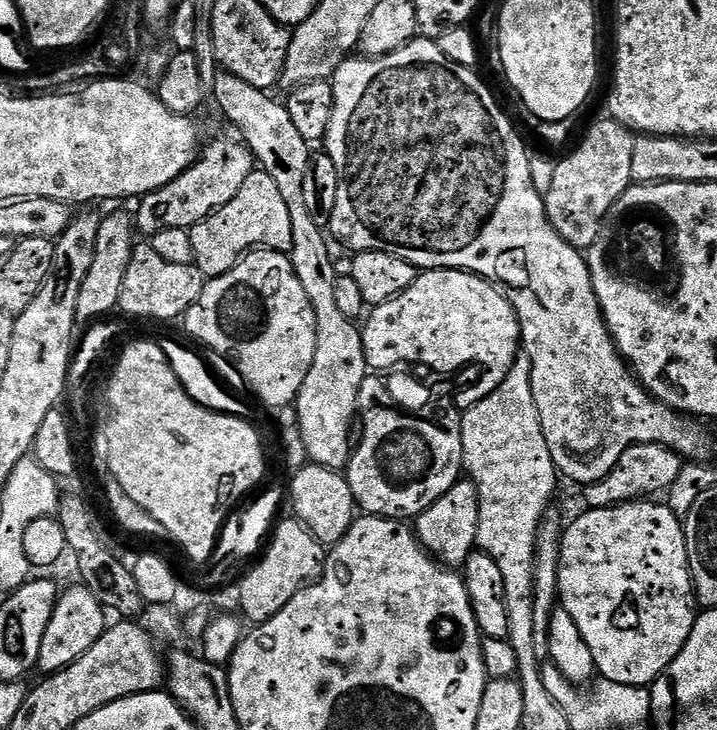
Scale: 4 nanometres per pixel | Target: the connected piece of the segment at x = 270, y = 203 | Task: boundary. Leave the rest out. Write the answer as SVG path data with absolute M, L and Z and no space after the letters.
M253 170L250 178L242 182L242 190L238 190L238 194L234 194L234 198L226 202L226 206L222 206L208 219L198 222L191 228L190 242L194 242L196 268L202 270L205 278L226 274L236 265L237 260L253 250L271 248L274 252L291 253L290 210L286 210L286 202L278 190L278 185L274 183L274 178L270 178L270 174L266 174L263 170Z

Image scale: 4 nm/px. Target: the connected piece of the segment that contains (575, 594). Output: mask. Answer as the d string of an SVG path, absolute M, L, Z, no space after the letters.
M648 502L619 503L610 508L588 508L571 525L565 527L564 536L560 539L560 565L558 566L558 590L560 591L558 600L574 618L578 625L578 630L582 633L582 638L586 638L586 646L590 646L590 654L594 654L597 673L603 679L615 684L625 684L642 688L655 684L656 679L678 658L682 646L686 646L686 638L690 638L690 630L694 626L698 615L698 604L694 599L692 590L692 575L688 572L688 551L684 541L684 525L668 508L667 503L644 504Z

